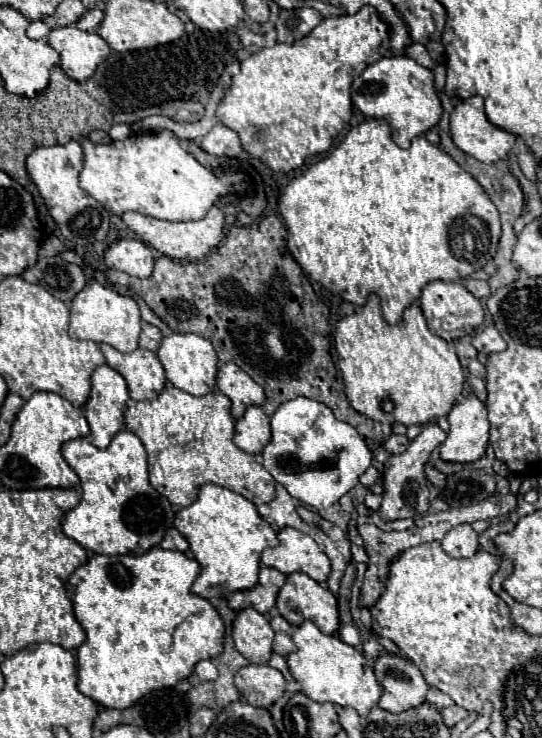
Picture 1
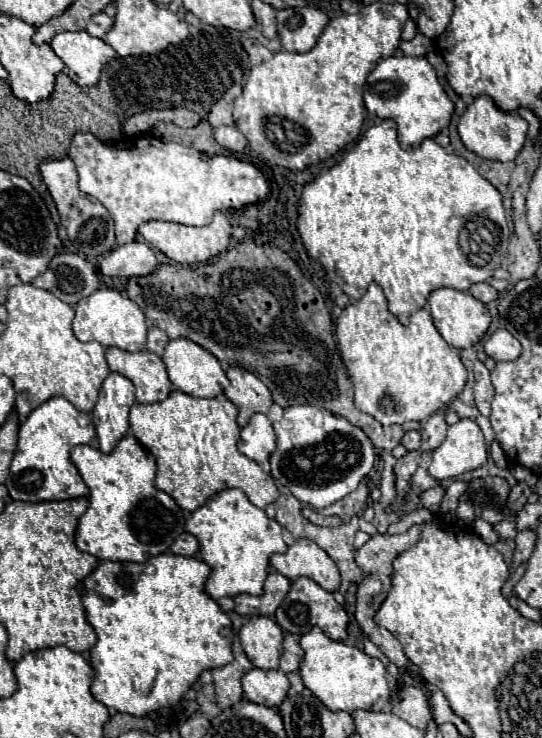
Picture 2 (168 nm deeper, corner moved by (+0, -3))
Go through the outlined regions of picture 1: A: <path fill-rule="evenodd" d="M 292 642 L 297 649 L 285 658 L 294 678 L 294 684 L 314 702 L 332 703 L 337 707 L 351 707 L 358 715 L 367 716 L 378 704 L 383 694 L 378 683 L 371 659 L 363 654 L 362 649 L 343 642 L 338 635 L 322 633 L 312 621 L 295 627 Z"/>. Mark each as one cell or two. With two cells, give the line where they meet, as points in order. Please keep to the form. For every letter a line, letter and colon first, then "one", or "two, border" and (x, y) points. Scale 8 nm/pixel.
A: one

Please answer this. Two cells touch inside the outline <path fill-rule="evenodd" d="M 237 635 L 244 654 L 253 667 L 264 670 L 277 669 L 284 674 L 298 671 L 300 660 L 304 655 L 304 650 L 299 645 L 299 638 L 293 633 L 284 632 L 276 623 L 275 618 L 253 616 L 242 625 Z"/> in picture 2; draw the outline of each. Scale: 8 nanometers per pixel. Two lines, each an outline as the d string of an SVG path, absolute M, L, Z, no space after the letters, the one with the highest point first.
M253 616L242 625L237 635L244 654L253 667L279 670L284 633L275 618Z
M285 632L283 651L279 660L279 670L284 674L297 672L303 655L304 650L299 645L299 638L293 635L293 633Z

